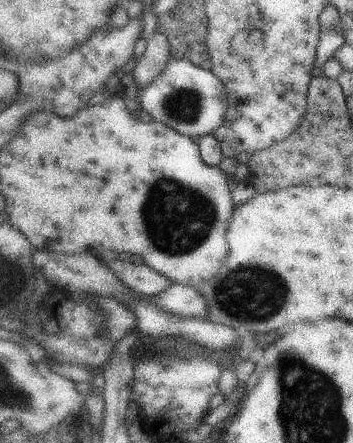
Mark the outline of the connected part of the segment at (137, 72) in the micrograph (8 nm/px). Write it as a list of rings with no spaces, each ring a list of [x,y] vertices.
[[[155,32],[153,38],[148,41],[146,50],[133,73],[133,80],[137,87],[141,88],[141,92],[164,72],[170,50],[171,44],[167,36]]]

